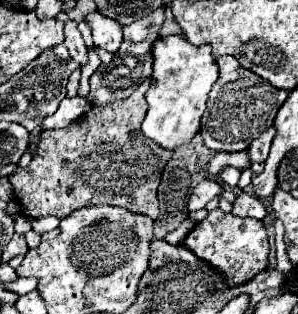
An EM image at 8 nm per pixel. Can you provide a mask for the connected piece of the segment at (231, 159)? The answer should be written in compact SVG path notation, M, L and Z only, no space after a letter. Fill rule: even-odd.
M218 152L212 162L208 164L208 172L210 174L218 174L222 166L236 166L236 168L248 168L250 166L250 160L246 156L246 152Z

